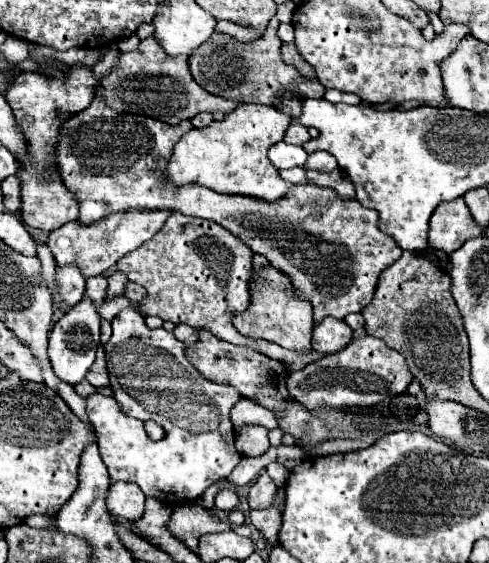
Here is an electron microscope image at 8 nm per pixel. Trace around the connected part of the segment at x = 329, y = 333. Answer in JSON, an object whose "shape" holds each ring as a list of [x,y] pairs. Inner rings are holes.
{"shape":[[[324,317],[312,329],[312,347],[320,353],[336,353],[342,351],[352,341],[352,329],[338,319]]]}

